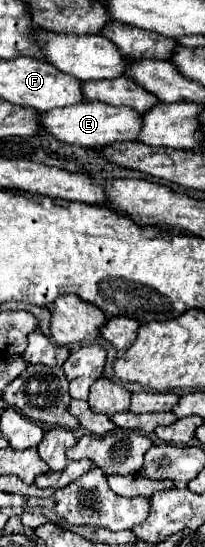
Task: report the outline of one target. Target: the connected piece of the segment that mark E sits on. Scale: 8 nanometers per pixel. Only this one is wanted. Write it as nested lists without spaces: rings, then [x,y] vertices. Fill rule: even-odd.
[[[78,103],[76,107],[60,107],[40,115],[40,127],[56,141],[80,147],[104,147],[114,141],[136,141],[140,133],[140,113],[132,107],[114,107],[106,103]]]

